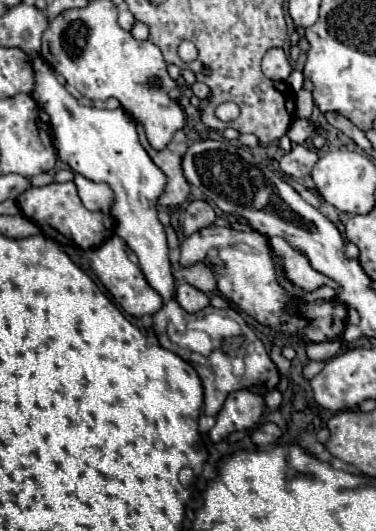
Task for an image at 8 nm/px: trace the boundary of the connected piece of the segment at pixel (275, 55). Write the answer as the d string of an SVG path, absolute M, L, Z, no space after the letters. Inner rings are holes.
M275 48L275 50L269 50L265 56L263 56L263 62L261 62L261 70L263 74L273 80L273 82L285 82L289 78L289 74L293 72L283 48Z

